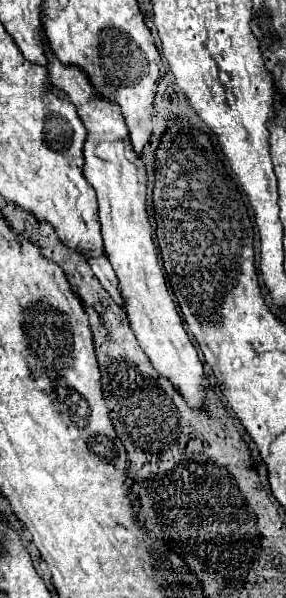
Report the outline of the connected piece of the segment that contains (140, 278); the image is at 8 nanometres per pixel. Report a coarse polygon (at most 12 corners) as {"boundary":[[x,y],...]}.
{"boundary":[[49,48],[123,310],[193,410],[205,370],[169,296],[121,110]]}

